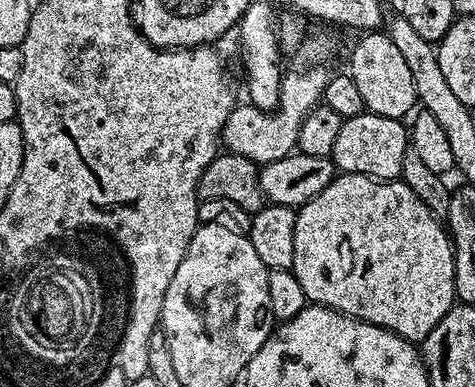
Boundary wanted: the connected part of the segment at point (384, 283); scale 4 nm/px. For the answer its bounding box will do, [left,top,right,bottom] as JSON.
[294,172,456,342]

